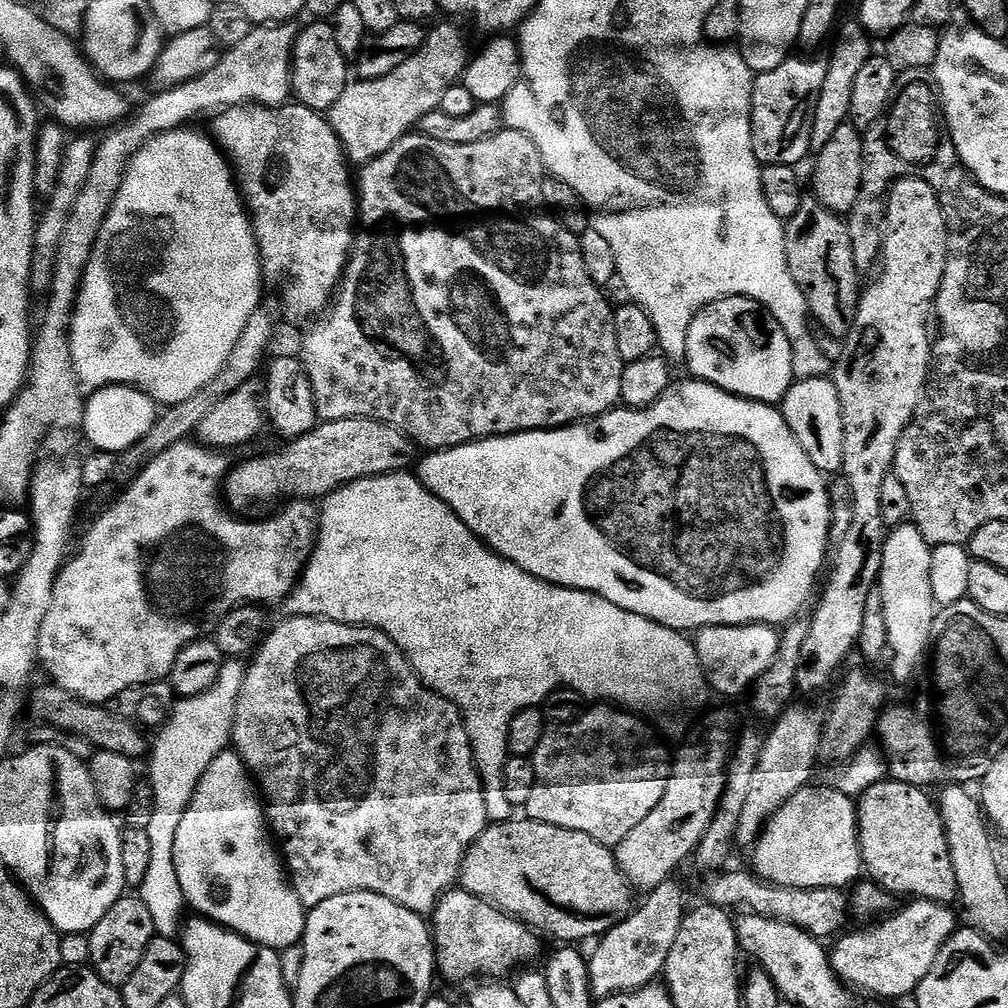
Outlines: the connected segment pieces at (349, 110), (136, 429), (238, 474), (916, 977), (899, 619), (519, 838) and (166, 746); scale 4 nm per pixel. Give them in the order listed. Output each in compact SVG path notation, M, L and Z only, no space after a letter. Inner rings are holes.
M448 23L452 24L429 27L415 54L390 70L390 74L349 83L342 90L341 97L327 110L326 119L338 134L344 155L353 165L363 166L386 154L386 150L390 150L390 146L397 144L403 136L409 135L426 114L439 109L442 97L450 86L461 83L470 51L464 41L463 30L456 25L459 23Z
M110 384L106 388L97 388L87 397L84 405L84 423L82 431L91 447L97 452L123 454L133 448L143 436L152 429L158 415L155 400L126 384Z
M370 418L326 420L317 423L316 427L304 436L289 439L285 444L288 445L281 452L272 452L269 456L256 456L253 460L244 460L241 464L233 463L229 467L222 480L222 500L237 517L248 518L253 514L267 513L264 511L271 504L279 505L285 498L307 498L316 502L331 492L337 492L339 488L359 480L385 476L391 472L407 472L418 460L417 445L413 444L409 436L386 422Z
M917 899L909 904L912 905L902 909L897 916L889 915L872 926L877 928L856 932L853 936L844 934L835 941L836 949L833 947L830 952L832 969L857 993L869 992L884 1000L911 997L922 978L930 974L944 943L956 933L958 921L949 905Z
M912 522L891 529L884 543L878 590L882 594L882 606L886 606L888 651L893 659L892 676L900 684L910 683L916 671L923 664L925 667L938 628L938 605L932 589L932 550L933 545L926 542L920 529Z
M513 818L489 823L484 833L470 846L460 867L458 884L463 891L482 898L487 904L495 906L499 912L505 912L506 915L514 917L515 920L521 920L525 926L541 937L547 938L549 936L552 940L560 940L556 942L580 942L576 940L588 940L591 936L599 938L604 933L609 932L614 926L623 924L634 911L634 903L632 904L634 889L629 884L628 879L622 874L613 849L608 848L605 844L598 843L594 838L590 838L590 834L582 834L578 830L566 830L562 826L550 826L546 822L538 822L537 820L527 818L521 818L521 820Z
M225 659L214 686L210 686L202 694L185 696L173 703L168 723L159 729L160 737L151 745L150 783L154 790L154 818L150 818L150 826L147 828L150 834L150 870L146 873L146 882L142 882L138 889L138 895L142 902L146 902L150 918L154 918L157 936L176 938L181 935L186 901L176 869L178 825L182 823L182 814L186 814L194 798L202 774L206 774L210 762L214 762L214 758L218 758L218 754L222 754L232 744L238 694L247 673L243 659Z

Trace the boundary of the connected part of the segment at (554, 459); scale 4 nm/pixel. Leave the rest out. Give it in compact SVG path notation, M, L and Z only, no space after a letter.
M687 379L681 384L673 383L662 394L662 398L658 398L658 402L648 408L617 406L611 412L597 416L595 420L570 424L566 428L550 428L547 432L519 432L513 436L491 436L488 440L473 440L471 444L459 444L456 448L429 451L418 460L420 481L435 496L442 498L442 502L446 502L446 506L450 506L450 510L454 510L454 514L466 522L468 529L483 544L487 544L499 556L514 562L514 566L522 566L526 574L534 574L551 584L595 592L622 610L682 633L687 633L688 628L699 630L710 626L739 624L787 626L803 613L800 611L808 603L813 603L812 591L816 588L816 579L820 571L822 576L830 556L828 540L832 530L832 506L825 473L819 472L814 462L810 462L806 450L802 450L800 443L792 436L779 407L732 396L718 386L707 384L705 380Z

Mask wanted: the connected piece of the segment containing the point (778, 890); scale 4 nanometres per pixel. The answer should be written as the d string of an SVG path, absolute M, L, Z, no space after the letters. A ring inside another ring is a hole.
M751 871L712 874L704 884L704 896L713 908L725 908L729 914L770 918L798 926L817 940L827 941L827 936L836 938L845 931L850 921L850 896L843 888L787 888L760 879Z

